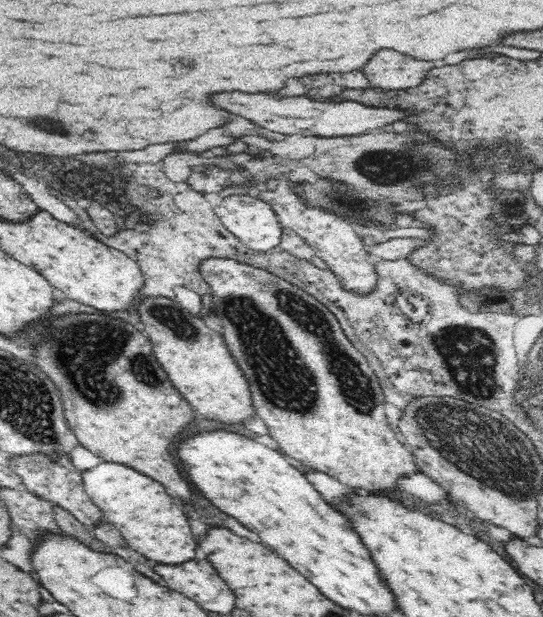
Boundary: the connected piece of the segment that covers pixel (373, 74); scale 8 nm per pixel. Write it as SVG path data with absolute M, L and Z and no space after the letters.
M385 49L385 51L379 51L371 59L371 65L367 65L367 69L363 71L373 87L385 87L391 91L399 91L399 89L421 85L427 79L427 73L435 67L439 65L429 63L429 61L425 63L425 61L407 59L405 55Z

